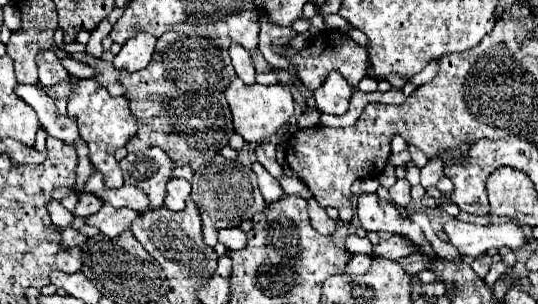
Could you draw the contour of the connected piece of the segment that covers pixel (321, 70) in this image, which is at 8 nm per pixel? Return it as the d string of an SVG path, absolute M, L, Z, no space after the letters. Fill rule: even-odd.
M324 33L318 39L314 39L308 47L304 47L300 53L286 47L288 49L288 57L292 61L292 65L302 65L302 83L306 89L314 91L324 83L324 77L330 71L338 71L344 75L344 79L348 79L348 83L352 87L356 87L364 77L366 77L366 69L368 69L368 61L366 61L366 51L364 47L360 47L358 43L354 43L348 35L344 33Z

